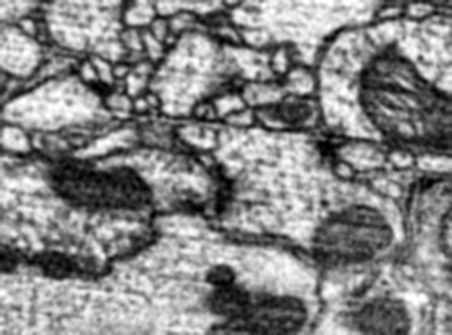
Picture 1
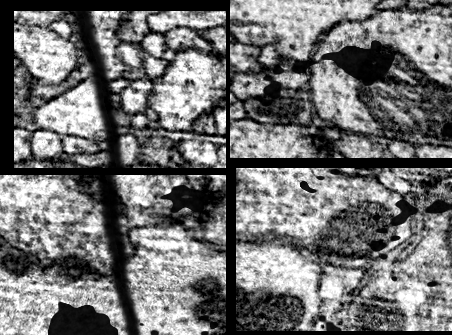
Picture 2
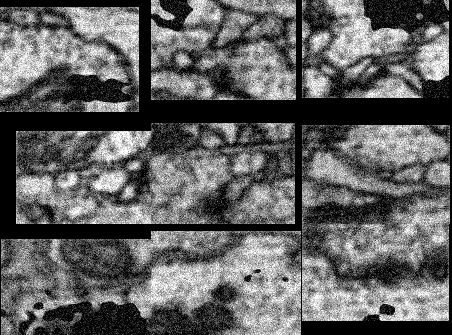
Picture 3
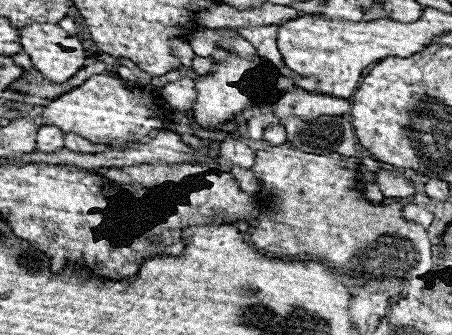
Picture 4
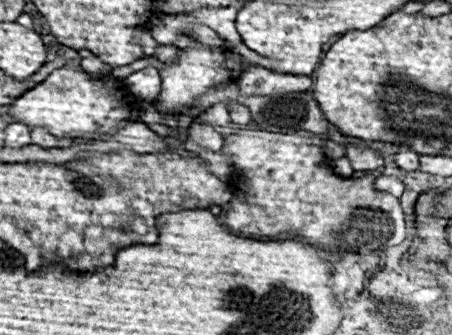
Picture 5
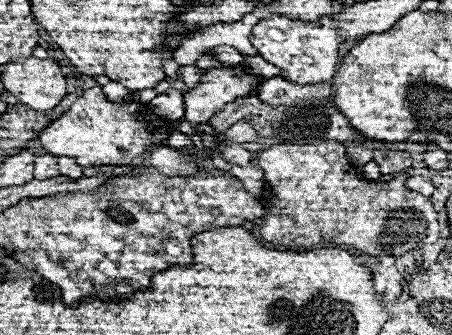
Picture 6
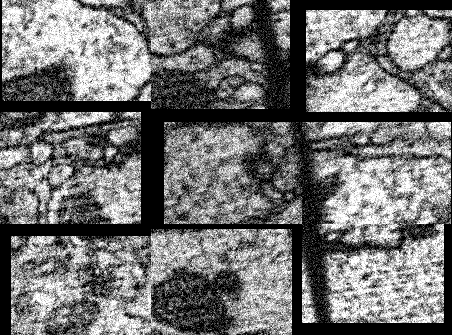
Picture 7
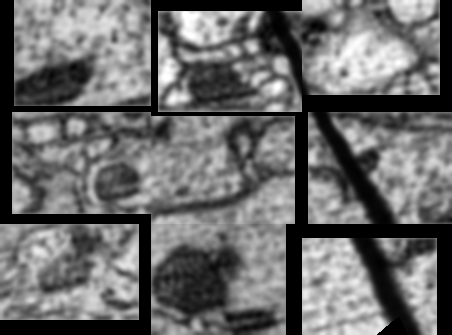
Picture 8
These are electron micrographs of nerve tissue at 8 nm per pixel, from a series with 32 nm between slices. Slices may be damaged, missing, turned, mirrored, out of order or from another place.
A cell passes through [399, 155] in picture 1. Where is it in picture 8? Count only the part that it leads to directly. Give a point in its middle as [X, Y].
[74, 128]

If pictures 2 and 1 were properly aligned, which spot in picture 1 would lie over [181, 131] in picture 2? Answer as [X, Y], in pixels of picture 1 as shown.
[181, 117]

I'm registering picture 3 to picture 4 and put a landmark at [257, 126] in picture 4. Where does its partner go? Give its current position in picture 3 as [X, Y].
[230, 132]

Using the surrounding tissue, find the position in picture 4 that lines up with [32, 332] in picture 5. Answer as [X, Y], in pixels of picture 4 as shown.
[51, 334]

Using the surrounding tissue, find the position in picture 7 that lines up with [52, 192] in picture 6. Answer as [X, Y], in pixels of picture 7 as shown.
[409, 152]

